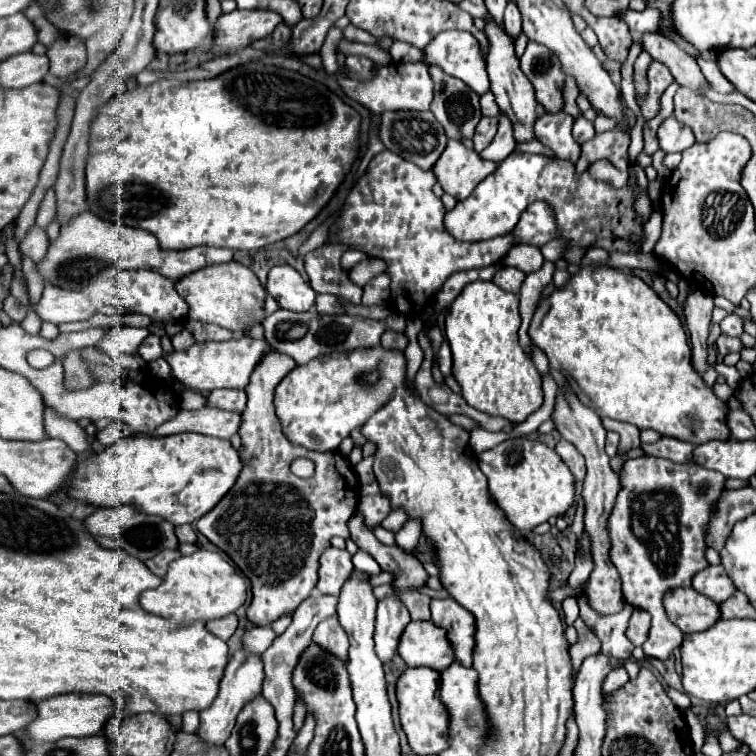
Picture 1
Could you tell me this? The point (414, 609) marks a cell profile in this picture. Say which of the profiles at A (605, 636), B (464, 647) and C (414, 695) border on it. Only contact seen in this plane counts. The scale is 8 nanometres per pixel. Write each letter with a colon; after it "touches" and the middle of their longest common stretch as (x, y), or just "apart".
A: apart
B: touches (429, 609)
C: apart

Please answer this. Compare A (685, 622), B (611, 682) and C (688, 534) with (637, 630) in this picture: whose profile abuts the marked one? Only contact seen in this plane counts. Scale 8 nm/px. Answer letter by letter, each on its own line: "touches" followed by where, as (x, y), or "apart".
A: apart
B: apart
C: touches (650, 622)

